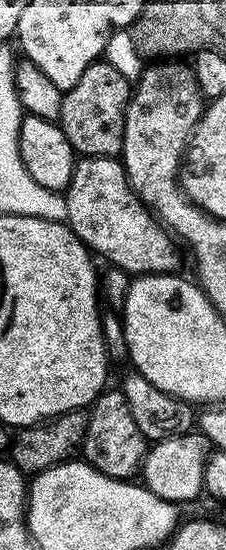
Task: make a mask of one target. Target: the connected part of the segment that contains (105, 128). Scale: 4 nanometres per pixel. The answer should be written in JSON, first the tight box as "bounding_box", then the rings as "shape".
{"bounding_box":[59,58,131,157],"shape":[[[104,58],[83,70],[83,78],[63,93],[59,121],[65,140],[78,157],[121,156],[125,141],[125,111],[129,105],[131,81]]]}

